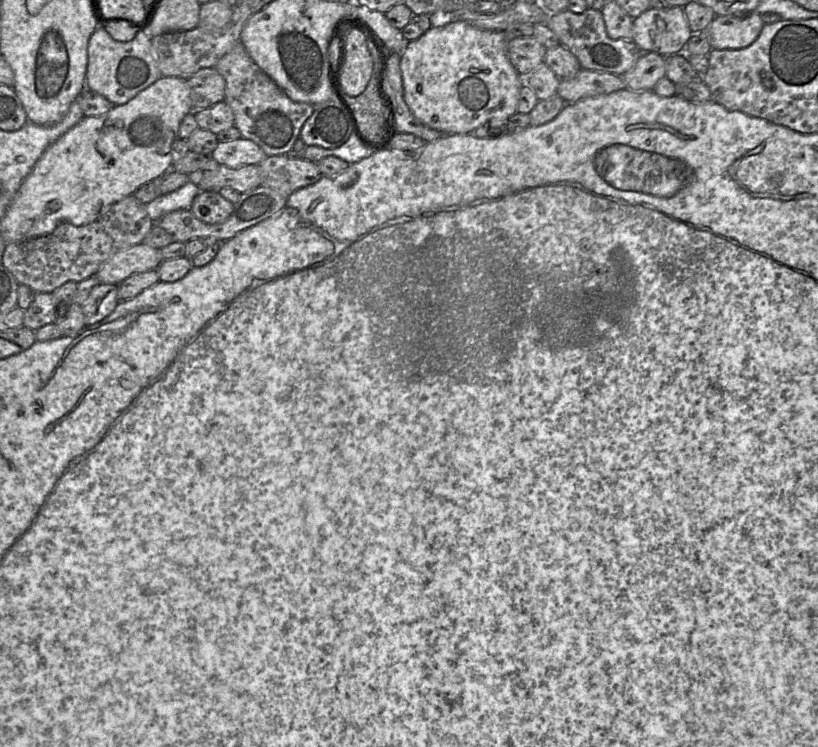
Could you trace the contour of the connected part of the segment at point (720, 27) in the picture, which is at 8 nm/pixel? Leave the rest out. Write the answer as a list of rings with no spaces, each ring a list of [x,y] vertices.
[[[756,11],[715,16],[707,27],[711,48],[742,49],[750,46],[761,33],[764,23]]]

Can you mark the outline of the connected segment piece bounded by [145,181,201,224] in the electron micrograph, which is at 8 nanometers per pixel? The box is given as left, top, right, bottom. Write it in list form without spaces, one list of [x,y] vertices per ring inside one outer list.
[[[188,181],[181,188],[161,195],[154,201],[145,204],[146,210],[156,224],[156,222],[167,213],[176,210],[191,209],[192,203],[200,191],[198,185]]]

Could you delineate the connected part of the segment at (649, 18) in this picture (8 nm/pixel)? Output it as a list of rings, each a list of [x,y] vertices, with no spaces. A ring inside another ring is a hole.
[[[650,7],[633,20],[633,41],[641,52],[654,52],[664,57],[685,53],[688,40],[692,36],[683,7]]]

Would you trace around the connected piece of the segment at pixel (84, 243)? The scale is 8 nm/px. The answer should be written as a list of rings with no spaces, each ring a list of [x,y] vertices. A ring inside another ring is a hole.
[[[99,221],[83,226],[63,223],[50,234],[7,244],[1,264],[13,274],[19,285],[29,286],[36,292],[51,293],[68,281],[78,283],[95,276],[102,264],[111,257],[114,251],[114,242],[104,231]]]

